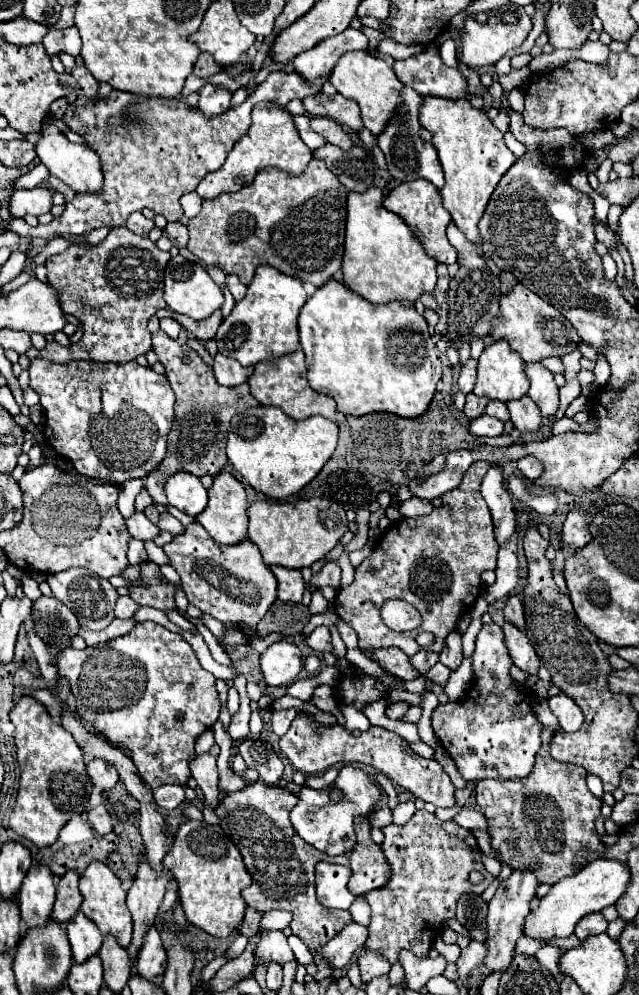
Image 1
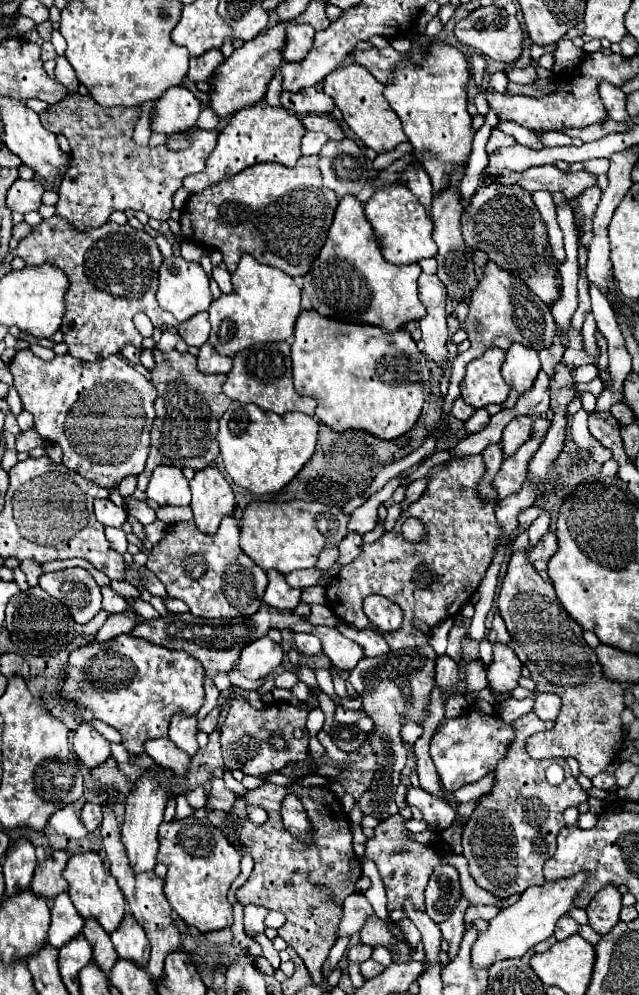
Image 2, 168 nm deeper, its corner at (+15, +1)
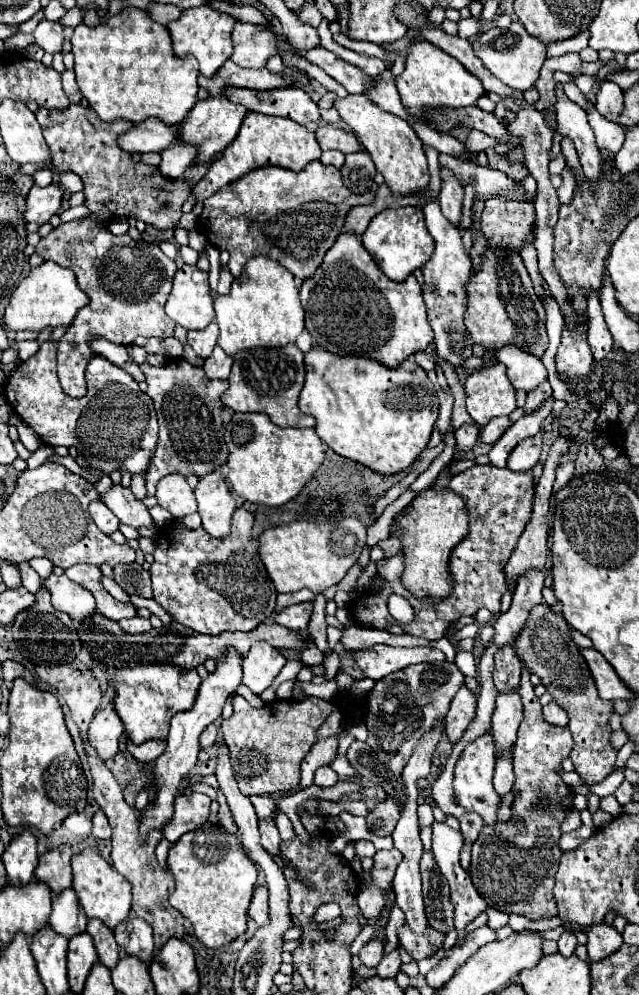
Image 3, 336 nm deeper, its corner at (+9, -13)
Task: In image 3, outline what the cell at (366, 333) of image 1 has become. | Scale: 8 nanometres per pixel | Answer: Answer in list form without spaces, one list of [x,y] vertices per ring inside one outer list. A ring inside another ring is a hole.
[[[313,347],[305,355],[305,385],[299,393],[299,409],[315,417],[315,433],[337,455],[357,461],[381,475],[395,475],[413,465],[431,439],[433,425],[439,415],[439,399],[427,373],[411,359],[397,369],[387,369],[377,361],[361,357],[339,357],[321,347]]]

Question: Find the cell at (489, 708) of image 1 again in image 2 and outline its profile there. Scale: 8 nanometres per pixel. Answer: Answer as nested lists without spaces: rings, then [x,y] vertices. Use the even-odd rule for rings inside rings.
[[[479,711],[463,713],[465,715],[445,719],[431,737],[431,759],[435,763],[441,785],[447,791],[455,791],[465,783],[473,783],[489,775],[513,743],[513,725],[505,723],[499,715],[487,715]]]

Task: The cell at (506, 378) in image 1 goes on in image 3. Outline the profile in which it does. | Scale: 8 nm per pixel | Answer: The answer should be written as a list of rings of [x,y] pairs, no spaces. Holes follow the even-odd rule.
[[[503,363],[473,371],[465,381],[467,411],[477,425],[487,425],[493,417],[511,415],[517,409],[515,387],[505,375]]]

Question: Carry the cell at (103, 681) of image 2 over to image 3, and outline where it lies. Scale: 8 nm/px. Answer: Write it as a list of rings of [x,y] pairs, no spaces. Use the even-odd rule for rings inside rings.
[[[137,665],[131,669],[119,669],[117,677],[115,711],[125,725],[125,733],[135,745],[147,739],[165,739],[171,717],[193,707],[201,683],[201,677],[195,669],[183,669],[175,665]]]

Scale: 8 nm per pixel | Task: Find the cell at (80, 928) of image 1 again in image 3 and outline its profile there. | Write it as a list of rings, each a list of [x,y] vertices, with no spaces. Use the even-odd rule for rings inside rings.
[[[69,887],[53,897],[53,909],[51,909],[49,923],[59,935],[63,935],[67,939],[85,931],[87,915],[85,915],[83,907],[79,907],[79,899],[77,899],[73,887]]]

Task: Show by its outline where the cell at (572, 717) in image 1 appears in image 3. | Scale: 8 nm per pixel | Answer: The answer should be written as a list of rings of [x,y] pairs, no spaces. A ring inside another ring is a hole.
[[[551,701],[549,705],[543,707],[543,717],[545,717],[547,723],[551,723],[551,725],[559,725],[559,727],[565,727],[565,725],[569,723],[567,713],[565,713],[555,701]]]

